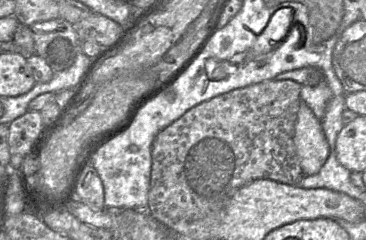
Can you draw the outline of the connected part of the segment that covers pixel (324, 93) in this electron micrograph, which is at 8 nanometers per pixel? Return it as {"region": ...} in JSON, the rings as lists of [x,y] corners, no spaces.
{"region":[[[304,67],[278,74],[276,80],[293,80],[300,85],[300,99],[321,121],[333,96],[325,74],[318,67]]]}

